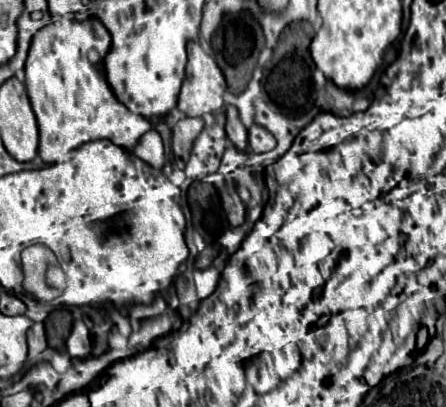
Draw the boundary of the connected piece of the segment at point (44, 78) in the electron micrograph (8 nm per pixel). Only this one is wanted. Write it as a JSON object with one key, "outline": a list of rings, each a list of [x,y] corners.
{"outline":[[[98,18],[88,20],[60,20],[50,26],[44,26],[44,30],[38,30],[32,38],[28,60],[26,60],[26,90],[30,96],[32,110],[38,120],[40,128],[40,146],[38,156],[46,164],[66,162],[68,156],[72,156],[78,146],[90,142],[90,140],[110,140],[118,146],[124,146],[126,150],[132,150],[140,136],[152,128],[152,124],[142,118],[140,114],[132,114],[112,92],[106,80],[104,72],[104,58],[112,48],[112,36],[108,34],[106,26]]]}

